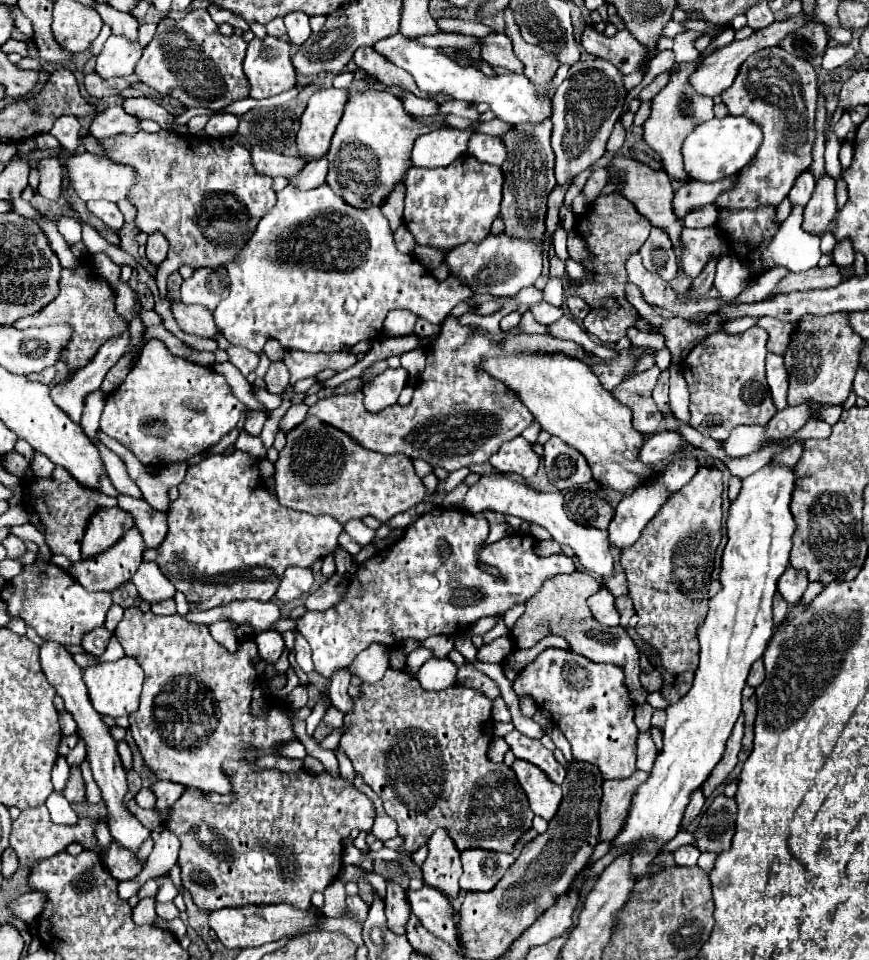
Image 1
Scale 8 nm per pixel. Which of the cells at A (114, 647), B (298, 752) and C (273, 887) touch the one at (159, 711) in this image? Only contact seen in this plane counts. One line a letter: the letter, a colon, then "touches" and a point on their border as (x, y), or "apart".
A: touches (120, 645)
B: touches (284, 745)
C: touches (244, 762)

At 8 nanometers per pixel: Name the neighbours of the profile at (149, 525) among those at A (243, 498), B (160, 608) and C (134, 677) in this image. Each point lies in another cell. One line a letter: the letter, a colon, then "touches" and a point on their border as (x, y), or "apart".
A: touches (165, 535)
B: apart
C: apart

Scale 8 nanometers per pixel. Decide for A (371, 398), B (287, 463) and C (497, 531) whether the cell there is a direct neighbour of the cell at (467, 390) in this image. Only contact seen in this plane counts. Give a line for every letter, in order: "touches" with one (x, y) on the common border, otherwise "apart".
A: touches (369, 409)
B: touches (357, 440)
C: apart

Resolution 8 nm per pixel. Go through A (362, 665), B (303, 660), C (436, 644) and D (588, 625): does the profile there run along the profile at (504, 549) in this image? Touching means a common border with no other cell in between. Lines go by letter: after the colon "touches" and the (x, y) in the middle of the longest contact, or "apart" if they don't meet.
A: touches (367, 646)
B: touches (310, 648)
C: touches (437, 635)
D: touches (548, 580)

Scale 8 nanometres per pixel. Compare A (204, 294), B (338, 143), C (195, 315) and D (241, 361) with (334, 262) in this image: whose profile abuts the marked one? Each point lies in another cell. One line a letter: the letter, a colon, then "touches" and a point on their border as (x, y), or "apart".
A: touches (228, 288)
B: touches (347, 201)
C: touches (215, 323)
D: touches (245, 348)

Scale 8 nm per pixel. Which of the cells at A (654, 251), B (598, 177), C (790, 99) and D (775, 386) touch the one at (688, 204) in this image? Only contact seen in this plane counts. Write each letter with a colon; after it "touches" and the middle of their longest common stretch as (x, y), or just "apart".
A: apart
B: apart
C: touches (727, 190)
D: apart

